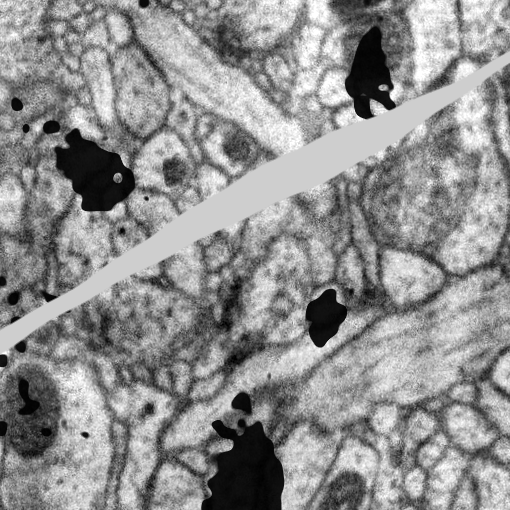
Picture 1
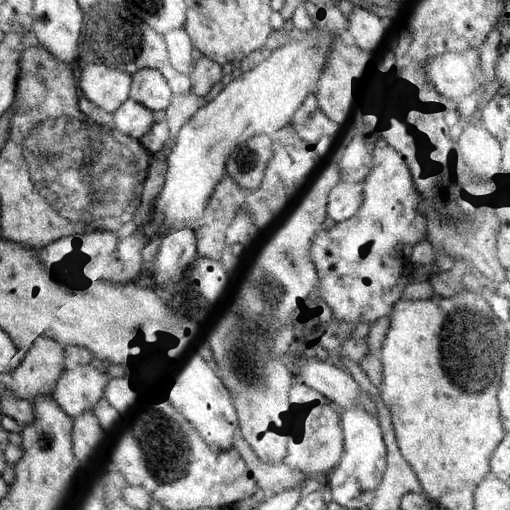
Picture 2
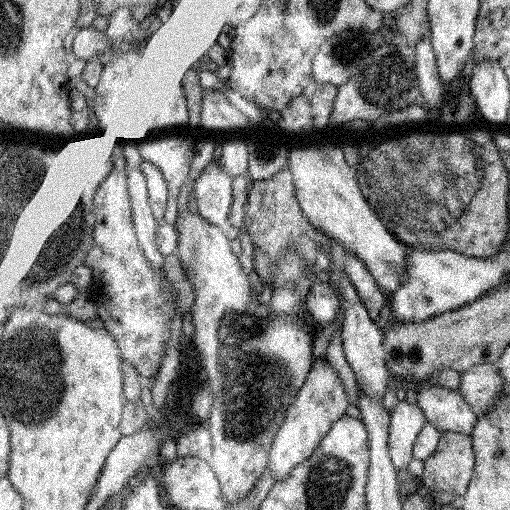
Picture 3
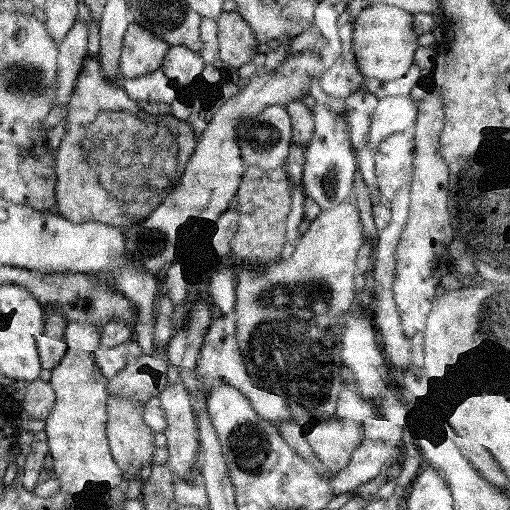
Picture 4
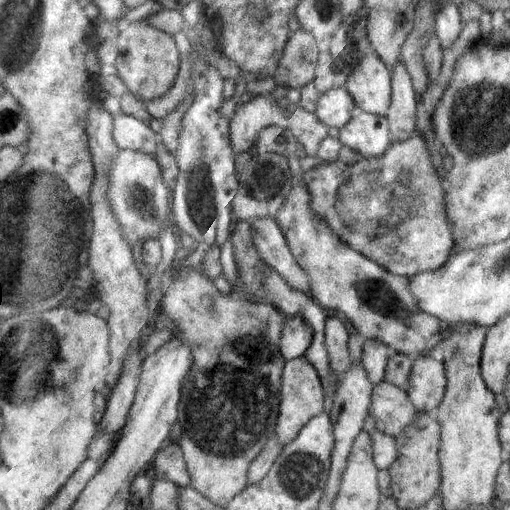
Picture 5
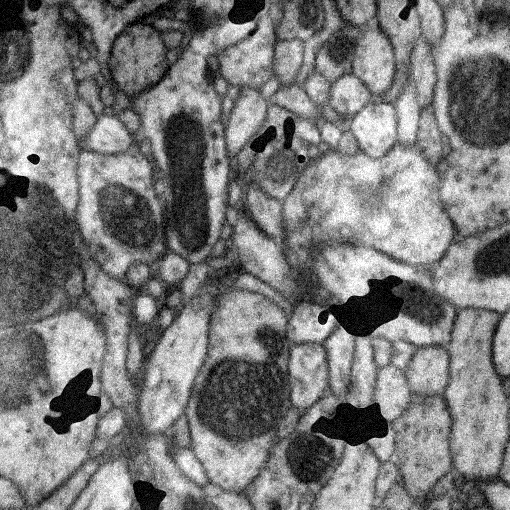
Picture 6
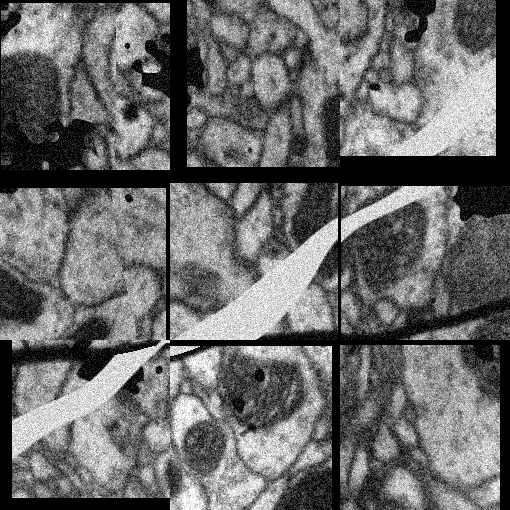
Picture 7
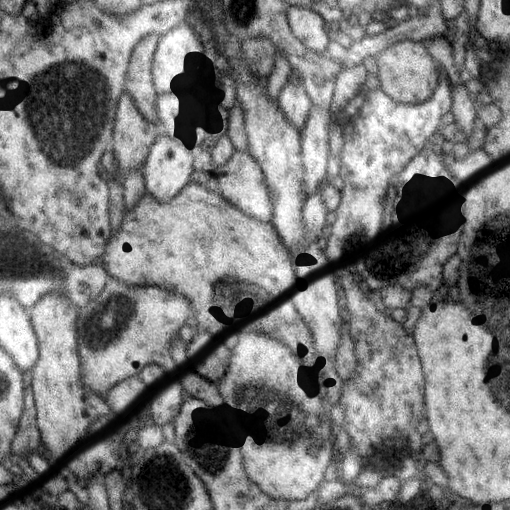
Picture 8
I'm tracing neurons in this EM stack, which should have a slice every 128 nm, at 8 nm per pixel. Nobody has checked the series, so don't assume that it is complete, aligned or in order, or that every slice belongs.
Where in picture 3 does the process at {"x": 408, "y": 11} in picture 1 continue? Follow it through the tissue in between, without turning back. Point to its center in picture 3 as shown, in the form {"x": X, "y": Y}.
{"x": 452, "y": 2}

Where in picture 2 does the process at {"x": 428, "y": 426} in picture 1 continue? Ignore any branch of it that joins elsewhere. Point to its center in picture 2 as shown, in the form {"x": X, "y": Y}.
{"x": 120, "y": 393}

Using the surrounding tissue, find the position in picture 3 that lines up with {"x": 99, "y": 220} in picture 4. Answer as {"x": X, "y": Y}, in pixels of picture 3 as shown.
{"x": 451, "y": 251}

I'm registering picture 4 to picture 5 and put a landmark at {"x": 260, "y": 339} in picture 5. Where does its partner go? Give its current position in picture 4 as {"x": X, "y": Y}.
{"x": 259, "y": 291}

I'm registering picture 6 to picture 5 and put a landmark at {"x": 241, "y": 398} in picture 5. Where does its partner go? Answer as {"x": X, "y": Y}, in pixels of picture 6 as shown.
{"x": 251, "y": 387}

